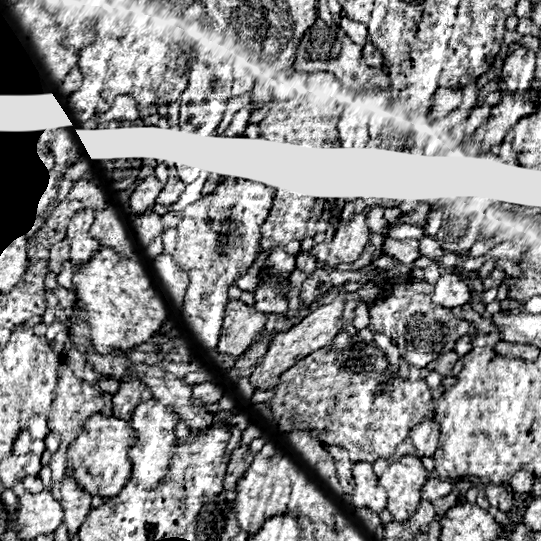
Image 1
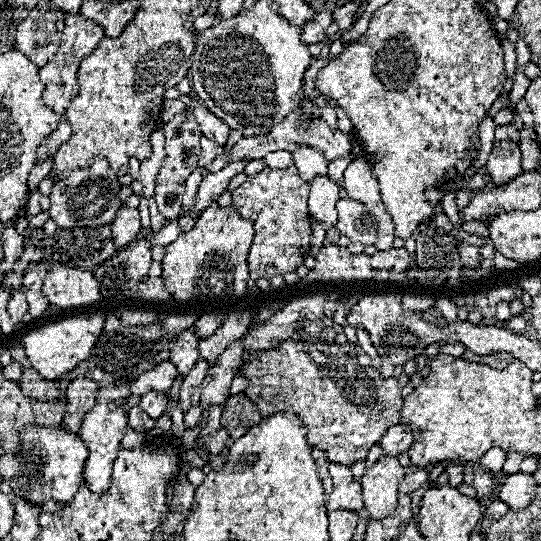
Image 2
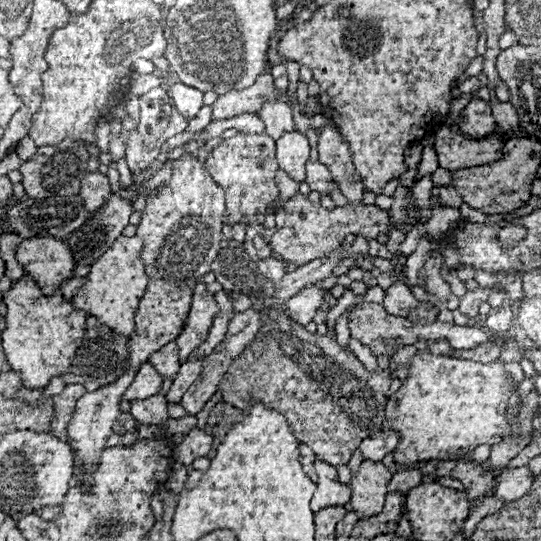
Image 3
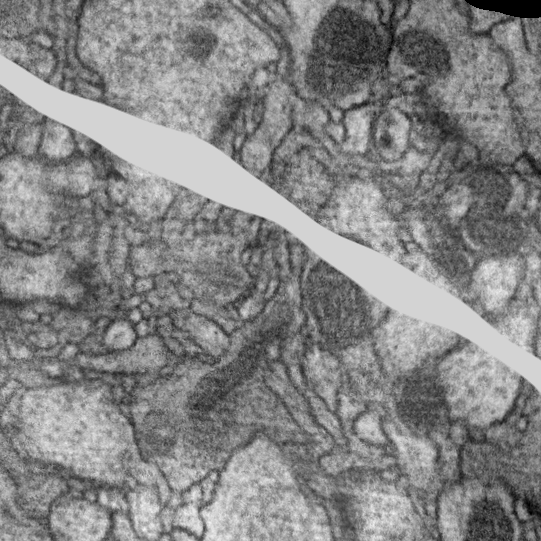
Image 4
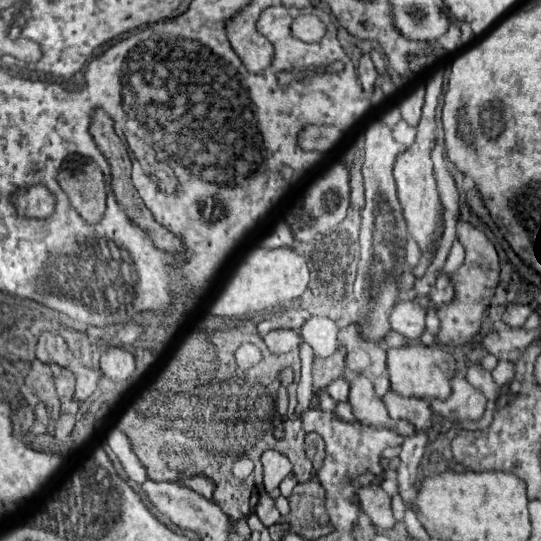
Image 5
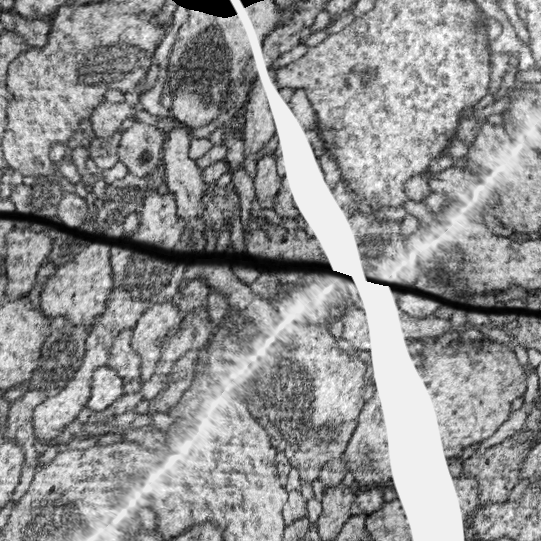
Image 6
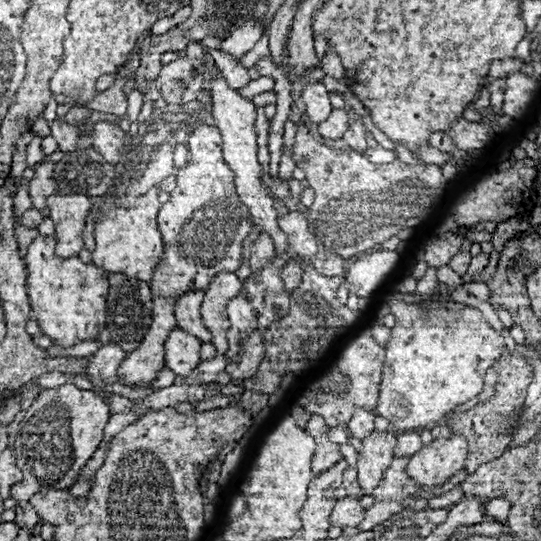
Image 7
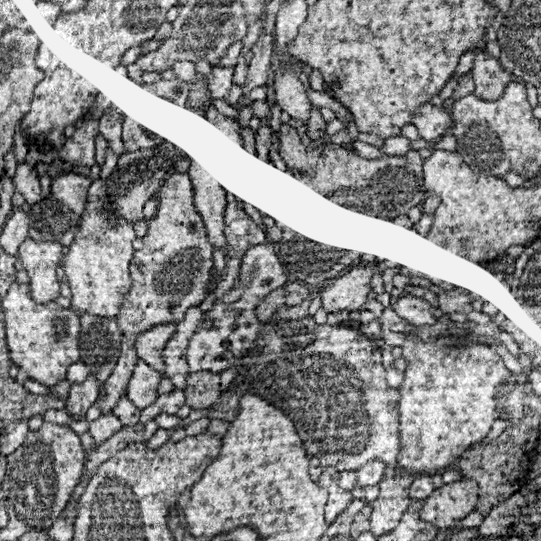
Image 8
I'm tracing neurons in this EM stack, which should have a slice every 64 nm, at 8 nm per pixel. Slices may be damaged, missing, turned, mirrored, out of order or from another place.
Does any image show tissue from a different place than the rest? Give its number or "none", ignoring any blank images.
5

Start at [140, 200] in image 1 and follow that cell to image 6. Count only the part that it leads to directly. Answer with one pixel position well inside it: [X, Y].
[72, 211]

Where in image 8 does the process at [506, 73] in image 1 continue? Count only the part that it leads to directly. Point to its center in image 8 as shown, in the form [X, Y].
[488, 73]

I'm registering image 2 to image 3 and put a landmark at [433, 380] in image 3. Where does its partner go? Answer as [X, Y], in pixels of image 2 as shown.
[449, 382]

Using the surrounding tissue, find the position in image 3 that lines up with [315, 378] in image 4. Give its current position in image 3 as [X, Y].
[198, 327]

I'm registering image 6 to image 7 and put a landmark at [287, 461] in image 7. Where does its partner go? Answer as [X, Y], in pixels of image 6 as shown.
[265, 513]

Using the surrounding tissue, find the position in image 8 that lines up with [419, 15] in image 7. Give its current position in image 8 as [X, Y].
[394, 17]

